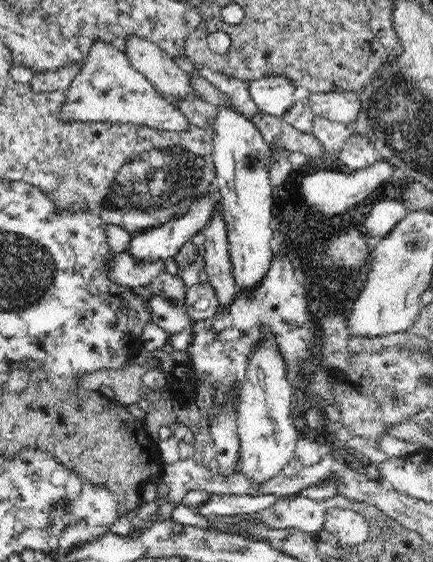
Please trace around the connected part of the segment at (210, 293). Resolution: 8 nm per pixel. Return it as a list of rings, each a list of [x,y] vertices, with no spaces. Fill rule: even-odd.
[[[200,280],[199,284],[190,287],[185,312],[192,322],[208,320],[219,311],[218,294],[209,282]]]

